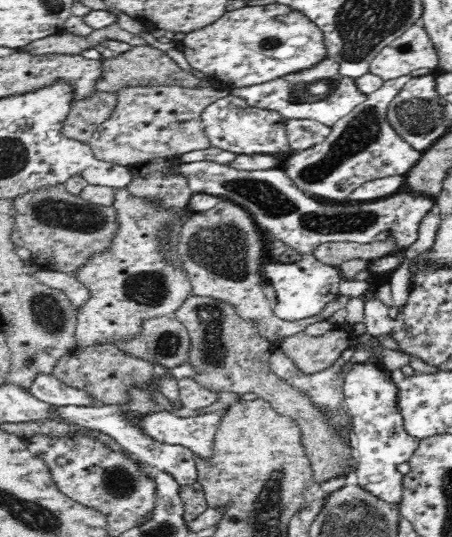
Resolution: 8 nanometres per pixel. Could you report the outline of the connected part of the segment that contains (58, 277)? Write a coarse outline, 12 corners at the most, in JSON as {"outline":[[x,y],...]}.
{"outline":[[41,269],[31,274],[53,293],[65,292],[77,311],[87,287],[73,274]]}

